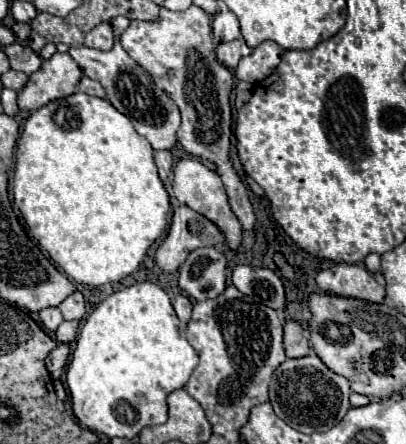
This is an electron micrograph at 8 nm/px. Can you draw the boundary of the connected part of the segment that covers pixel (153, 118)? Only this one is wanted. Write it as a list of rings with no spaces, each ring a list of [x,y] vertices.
[[[123,16],[111,20],[114,33],[114,47],[110,51],[90,49],[90,47],[70,47],[70,57],[80,65],[86,77],[98,81],[106,89],[106,99],[124,115],[130,117],[134,129],[150,141],[154,149],[172,149],[176,143],[176,131],[180,129],[180,111],[176,103],[154,85],[148,71],[144,71],[124,49],[119,42],[119,36],[130,24]]]

